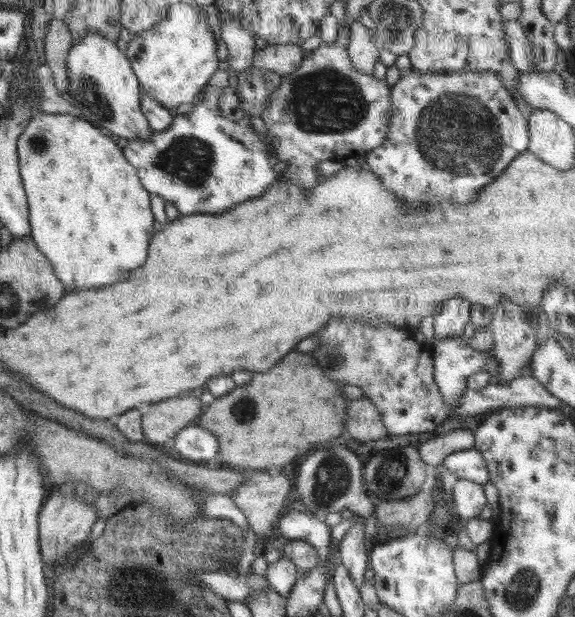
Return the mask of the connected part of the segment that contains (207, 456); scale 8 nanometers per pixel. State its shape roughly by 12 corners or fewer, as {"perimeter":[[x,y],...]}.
{"perimeter":[[195,423],[170,444],[194,462],[216,463],[218,438]]}

